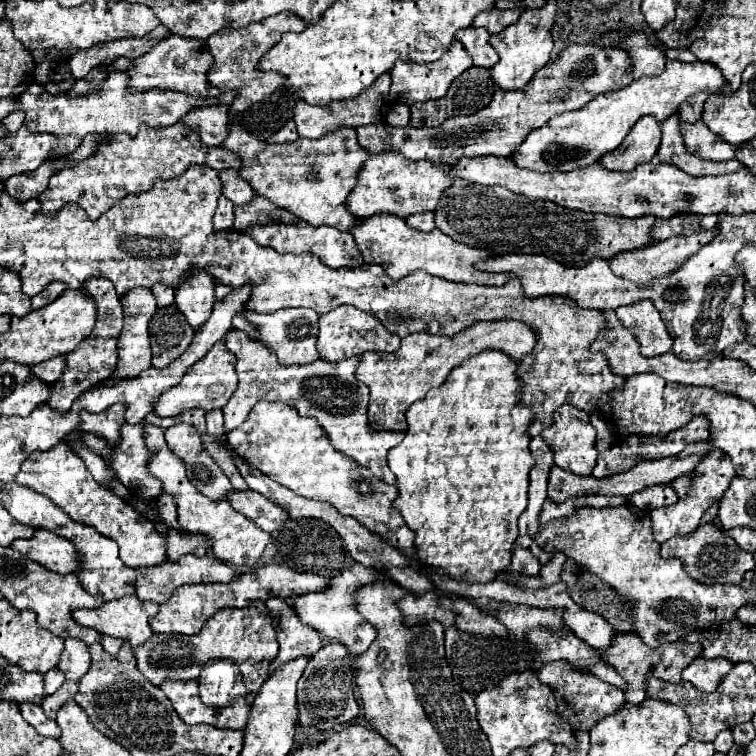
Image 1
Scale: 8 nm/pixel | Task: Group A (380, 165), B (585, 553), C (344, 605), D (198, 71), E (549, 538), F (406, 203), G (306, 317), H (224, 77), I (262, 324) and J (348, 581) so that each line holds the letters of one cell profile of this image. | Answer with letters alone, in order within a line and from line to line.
A F
B E
C J
D
G I
H

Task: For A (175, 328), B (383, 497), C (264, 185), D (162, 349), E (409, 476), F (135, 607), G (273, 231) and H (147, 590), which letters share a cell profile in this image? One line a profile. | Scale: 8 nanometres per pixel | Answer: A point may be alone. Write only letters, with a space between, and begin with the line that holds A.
A D
B
C
E
F
G
H

